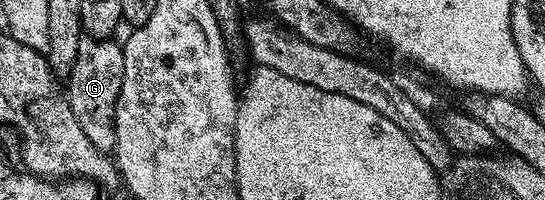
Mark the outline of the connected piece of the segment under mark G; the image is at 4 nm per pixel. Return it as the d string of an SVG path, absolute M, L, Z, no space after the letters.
M82 35L79 42L79 54L73 63L73 69L67 77L67 99L71 114L75 114L83 134L101 152L112 153L115 146L115 106L119 102L119 90L123 86L124 47L111 38L97 40L93 36Z

